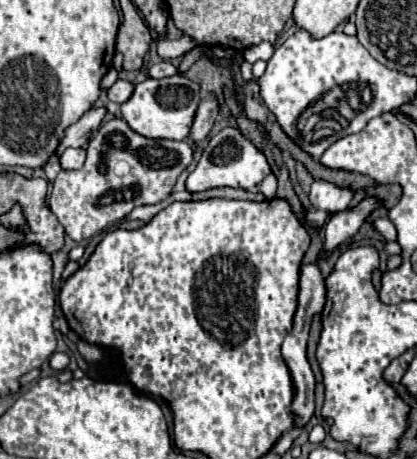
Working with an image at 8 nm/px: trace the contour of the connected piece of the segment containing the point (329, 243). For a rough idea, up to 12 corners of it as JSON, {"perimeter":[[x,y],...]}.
{"perimeter":[[360,200],[334,214],[324,228],[324,248],[334,250],[352,238],[378,202]]}

